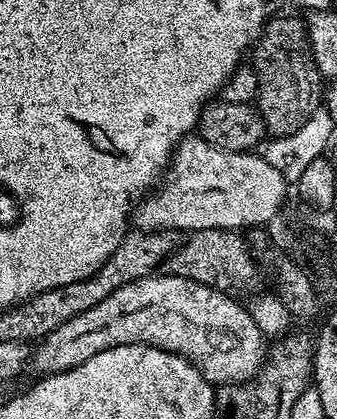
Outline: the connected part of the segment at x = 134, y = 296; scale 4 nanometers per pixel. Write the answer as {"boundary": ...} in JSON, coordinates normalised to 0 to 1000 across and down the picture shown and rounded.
{"boundary":[[[463,654],[454,663],[418,663],[401,673],[368,678],[356,687],[344,687],[344,697],[332,697],[320,706],[309,706],[309,716],[297,716],[297,726],[285,726],[273,735],[261,735],[255,745],[237,745],[237,754],[214,754],[214,764],[202,764],[196,773],[178,773],[178,783],[166,783],[139,804],[122,809],[98,828],[95,835],[95,883],[101,874],[104,895],[134,897],[139,893],[175,893],[193,883],[226,878],[237,869],[249,869],[249,859],[273,859],[273,850],[285,850],[297,840],[309,840],[320,831],[344,831],[347,826],[460,826],[478,835],[493,835],[504,845],[531,845],[537,854],[552,854],[582,876],[602,897],[608,897],[626,916],[703,916],[709,912],[736,912],[769,883],[777,881],[795,854],[795,807],[777,797],[772,783],[763,780],[760,764],[751,761],[739,737],[706,723],[703,709],[665,699],[659,692],[644,692],[635,683],[608,683],[567,663],[546,659],[510,659],[507,654]]]}

